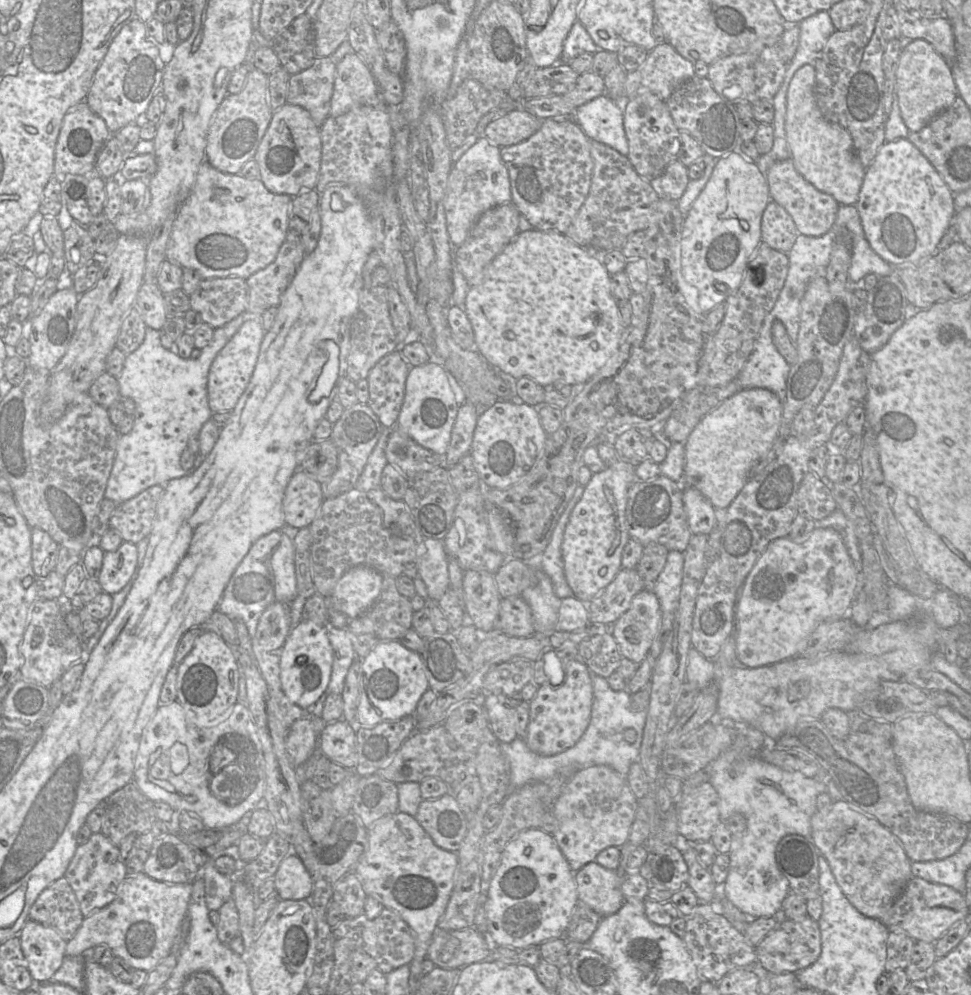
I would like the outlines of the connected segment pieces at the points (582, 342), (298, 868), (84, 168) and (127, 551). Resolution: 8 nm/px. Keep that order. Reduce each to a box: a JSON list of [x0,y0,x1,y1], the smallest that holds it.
[[464,229,624,387],[273,854,312,900],[54,101,111,183],[97,541,137,594]]

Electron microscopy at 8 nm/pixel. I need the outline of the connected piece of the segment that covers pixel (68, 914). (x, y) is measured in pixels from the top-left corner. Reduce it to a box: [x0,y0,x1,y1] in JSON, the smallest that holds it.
[29,876,84,941]

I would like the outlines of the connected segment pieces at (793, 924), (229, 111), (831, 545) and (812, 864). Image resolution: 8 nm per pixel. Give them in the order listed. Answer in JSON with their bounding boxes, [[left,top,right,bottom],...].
[[756,916,821,973],[206,68,273,174],[735,528,859,668],[776,834,820,900]]

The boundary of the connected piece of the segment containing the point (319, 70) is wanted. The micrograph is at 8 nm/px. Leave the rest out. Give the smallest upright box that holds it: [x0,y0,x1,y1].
[287,57,335,128]

